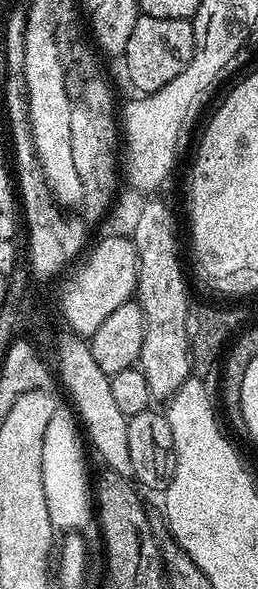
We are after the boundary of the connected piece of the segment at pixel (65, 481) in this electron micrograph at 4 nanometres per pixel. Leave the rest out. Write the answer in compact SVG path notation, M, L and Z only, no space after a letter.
M55 408L52 419L48 419L48 431L44 431L42 440L42 482L44 483L44 499L48 503L48 515L55 530L82 531L92 521L92 481L86 478L86 461L82 458L84 441L80 436L80 425L75 414L69 408Z

